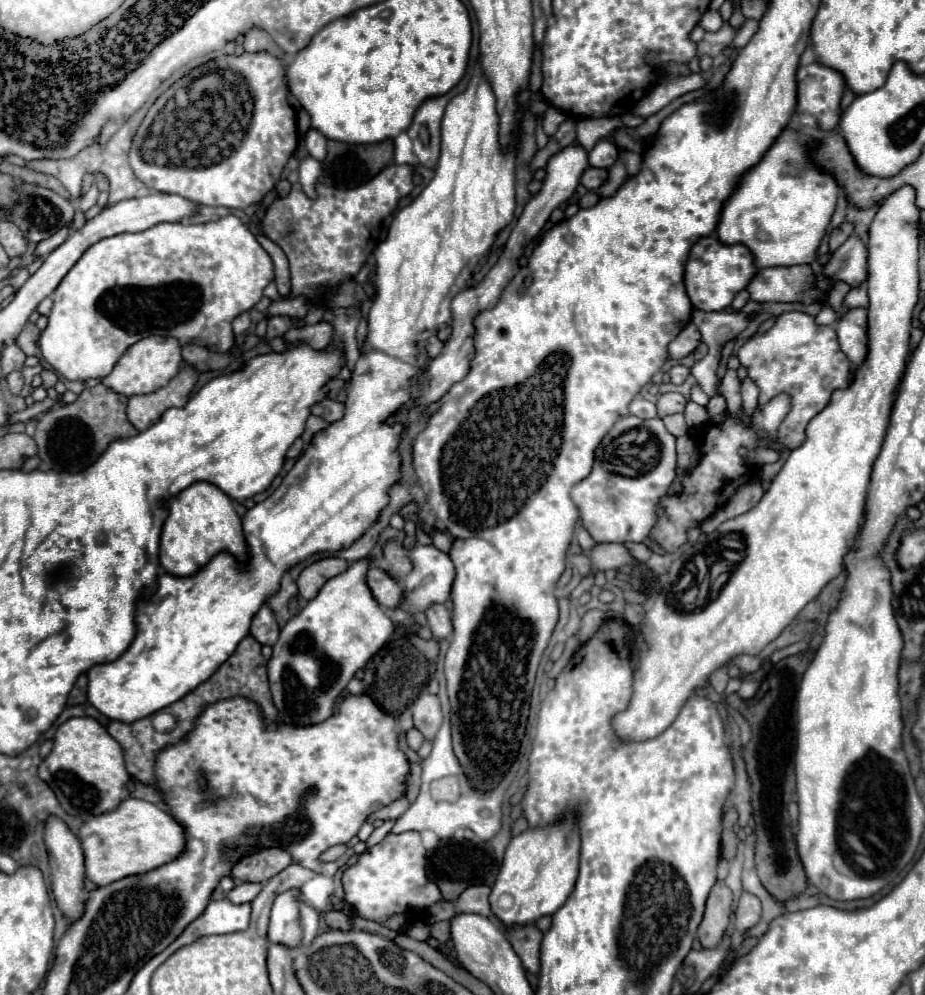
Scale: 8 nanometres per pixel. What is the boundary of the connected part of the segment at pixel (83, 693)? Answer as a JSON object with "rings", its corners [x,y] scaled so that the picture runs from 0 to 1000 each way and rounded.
{"rings":[[[88,677],[79,689],[79,693],[75,695],[75,704],[72,708],[90,708],[94,704],[94,679]]]}

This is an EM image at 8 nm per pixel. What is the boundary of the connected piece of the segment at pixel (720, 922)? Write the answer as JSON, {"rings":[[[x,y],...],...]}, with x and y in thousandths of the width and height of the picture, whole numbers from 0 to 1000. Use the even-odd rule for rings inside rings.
{"rings":[[[779,884],[773,886],[773,890],[769,892],[766,903],[764,903],[762,921],[754,933],[754,943],[762,953],[771,953],[779,947],[784,933],[788,929],[790,907],[792,907],[790,894]]]}

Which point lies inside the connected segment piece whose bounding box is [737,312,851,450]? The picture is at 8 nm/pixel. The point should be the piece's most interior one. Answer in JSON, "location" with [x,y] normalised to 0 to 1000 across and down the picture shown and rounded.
{"location":[859,358]}

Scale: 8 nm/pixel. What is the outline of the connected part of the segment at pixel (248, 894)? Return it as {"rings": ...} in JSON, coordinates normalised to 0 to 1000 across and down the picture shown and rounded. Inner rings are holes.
{"rings":[[[278,886],[278,888],[261,888],[261,890],[254,890],[245,903],[252,907],[252,909],[263,909],[263,907],[271,907],[280,896],[284,894],[284,888]]]}

